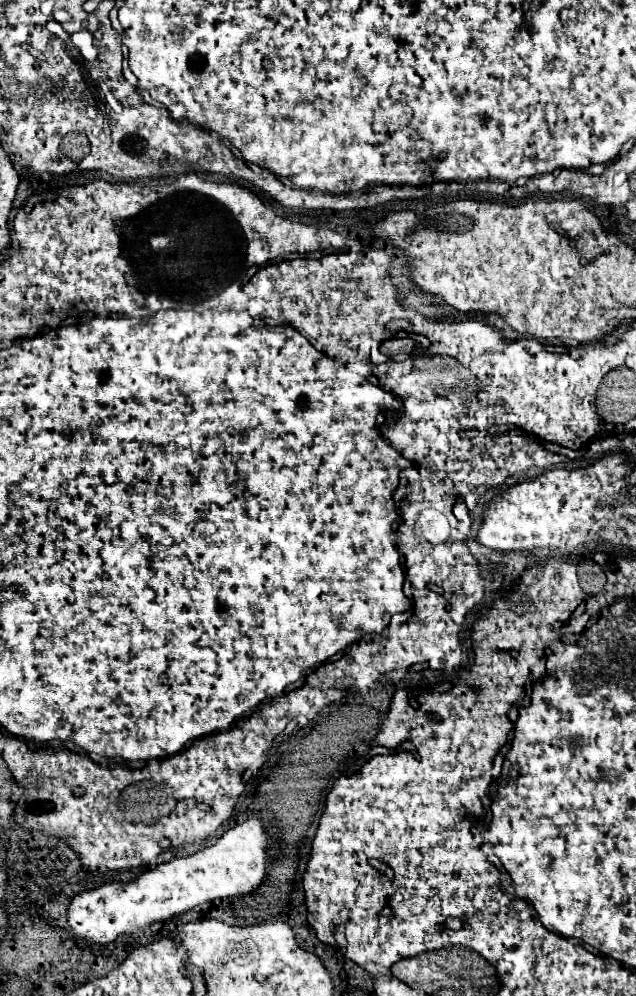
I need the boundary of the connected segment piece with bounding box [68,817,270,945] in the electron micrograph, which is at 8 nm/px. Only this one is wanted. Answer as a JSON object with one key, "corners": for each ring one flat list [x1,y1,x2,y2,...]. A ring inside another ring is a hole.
{"corners":[[250,817,244,823,228,829,214,845,192,856,174,858,156,866,156,869,147,870,134,883,108,883,94,891,76,895,68,909,68,923,76,935,88,939,90,943,104,945,126,931,180,915,204,901,250,893,264,879,264,853,268,851,268,845,270,837,262,829,260,819],[256,865,258,873,262,873,260,877,256,877]]}

